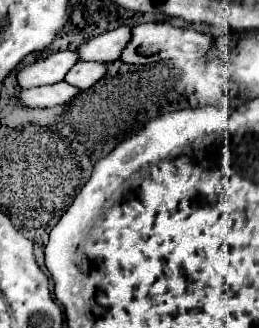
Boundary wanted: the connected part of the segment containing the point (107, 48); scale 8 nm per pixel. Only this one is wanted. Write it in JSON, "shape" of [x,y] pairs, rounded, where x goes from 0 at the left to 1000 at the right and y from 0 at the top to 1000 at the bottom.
{"shape":[[[463,79],[448,91],[417,91],[386,110],[363,110],[293,146],[293,165],[317,189],[440,189],[463,177],[471,140],[502,122],[502,85]]]}

